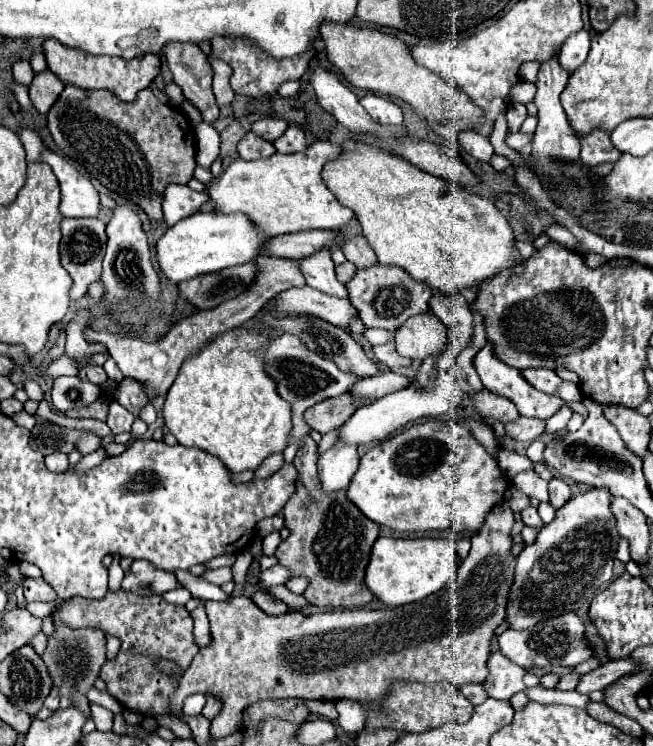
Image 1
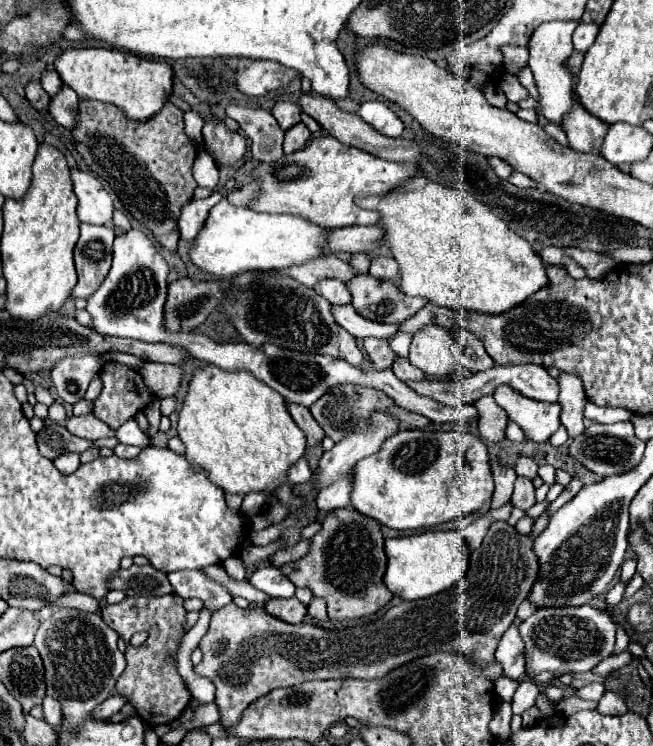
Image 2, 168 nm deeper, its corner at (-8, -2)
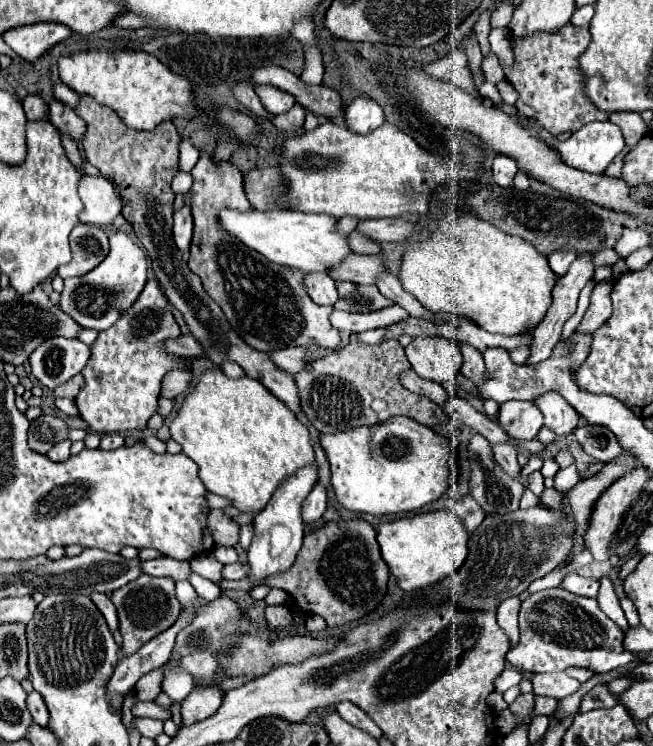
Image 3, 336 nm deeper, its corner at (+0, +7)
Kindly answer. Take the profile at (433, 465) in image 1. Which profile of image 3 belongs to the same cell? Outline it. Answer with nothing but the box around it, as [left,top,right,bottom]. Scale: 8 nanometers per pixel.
[320,417,456,515]

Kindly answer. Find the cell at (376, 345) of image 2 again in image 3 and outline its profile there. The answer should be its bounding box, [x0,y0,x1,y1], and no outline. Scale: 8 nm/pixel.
[294,335,450,433]

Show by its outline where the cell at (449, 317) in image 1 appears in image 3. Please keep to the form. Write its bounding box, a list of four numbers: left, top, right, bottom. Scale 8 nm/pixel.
[460,345,484,385]

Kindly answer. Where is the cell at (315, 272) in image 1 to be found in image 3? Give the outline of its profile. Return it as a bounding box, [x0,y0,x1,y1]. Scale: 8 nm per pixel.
[304,275,338,305]

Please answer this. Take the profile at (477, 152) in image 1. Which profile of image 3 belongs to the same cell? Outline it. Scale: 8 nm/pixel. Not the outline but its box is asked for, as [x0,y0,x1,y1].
[492,155,518,189]

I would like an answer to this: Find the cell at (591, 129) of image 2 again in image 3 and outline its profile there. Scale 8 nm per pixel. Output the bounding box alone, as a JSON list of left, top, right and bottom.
[504,23,608,135]

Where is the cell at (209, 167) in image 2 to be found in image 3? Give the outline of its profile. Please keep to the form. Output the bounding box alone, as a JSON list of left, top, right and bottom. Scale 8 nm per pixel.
[172,173,192,195]

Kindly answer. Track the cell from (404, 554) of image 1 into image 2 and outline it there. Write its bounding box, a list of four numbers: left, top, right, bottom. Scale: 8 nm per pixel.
[384,530,470,600]

